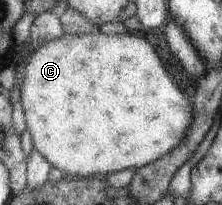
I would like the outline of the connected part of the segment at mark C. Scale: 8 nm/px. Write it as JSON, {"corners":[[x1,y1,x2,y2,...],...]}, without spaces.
{"corners":[[133,31,111,36,102,33,63,34,61,38,33,48,35,51,27,62,23,84,21,84,21,106,25,110,26,130,29,130,31,138,33,138,34,148,37,148,51,162,55,173,72,177,87,177,90,175,103,177,105,174,115,173,127,168,139,169,177,149,186,138,187,133,190,132,191,122,194,121,195,108,191,108,187,96,179,90,179,86,175,86,175,80,167,74,167,70,165,70,161,58,157,56,155,48,145,38,133,36]]}

